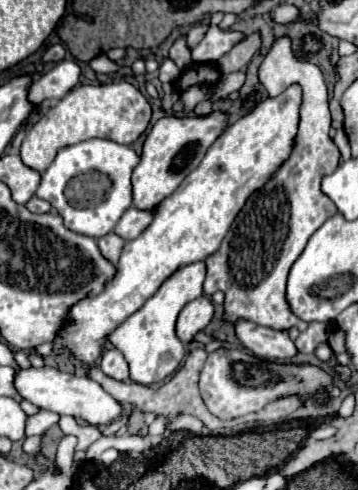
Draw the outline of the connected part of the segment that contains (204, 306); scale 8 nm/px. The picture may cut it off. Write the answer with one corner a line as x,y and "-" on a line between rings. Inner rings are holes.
199,296
189,302
177,318
177,336
181,342
189,342
199,330
203,330
213,318
213,304
207,296

